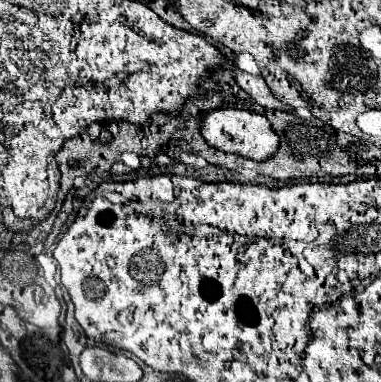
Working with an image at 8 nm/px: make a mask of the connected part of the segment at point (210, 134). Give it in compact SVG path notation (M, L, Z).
M239 108L213 110L205 114L201 122L201 134L209 146L257 162L269 160L279 150L279 136L275 136L271 122L263 114L255 114L251 110L239 110Z

